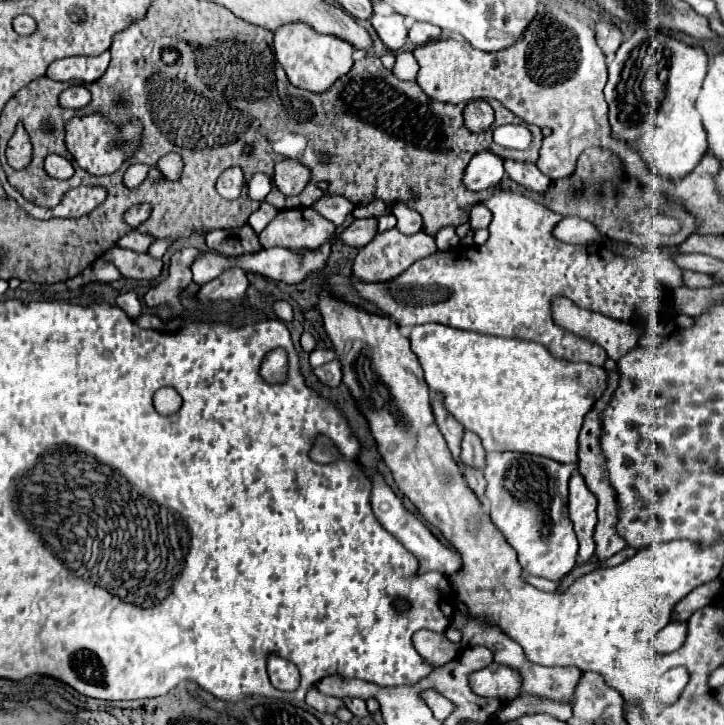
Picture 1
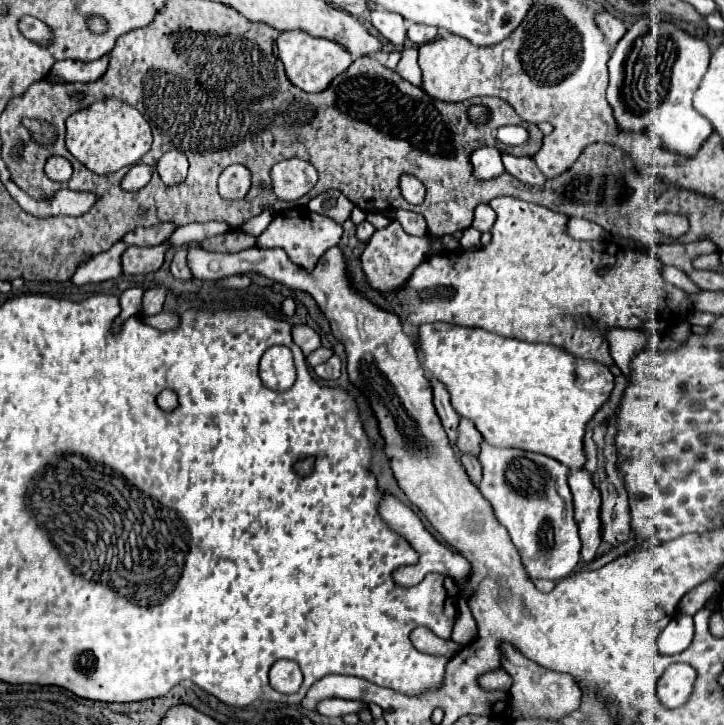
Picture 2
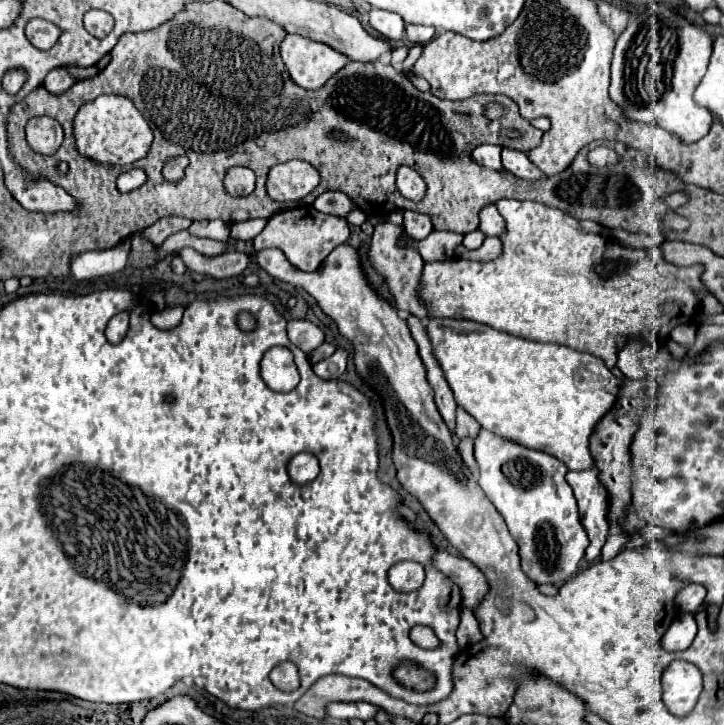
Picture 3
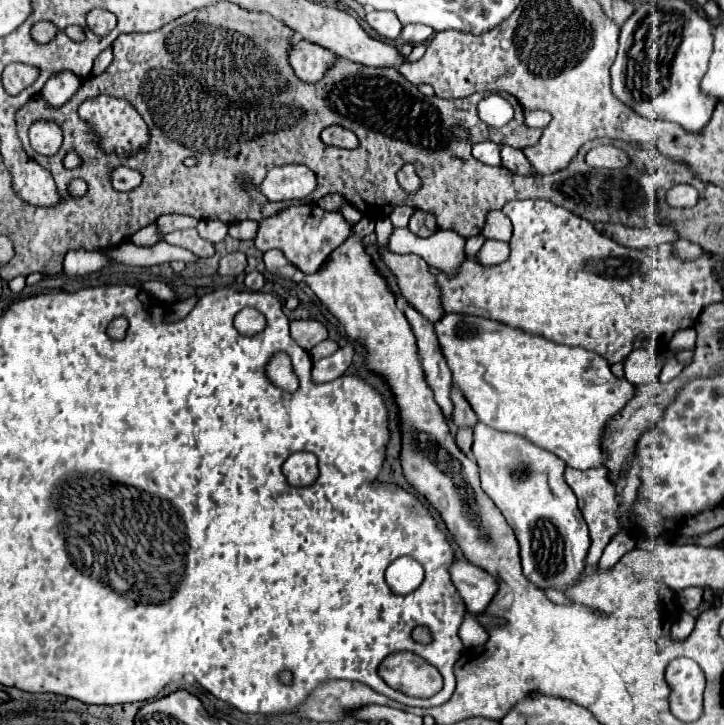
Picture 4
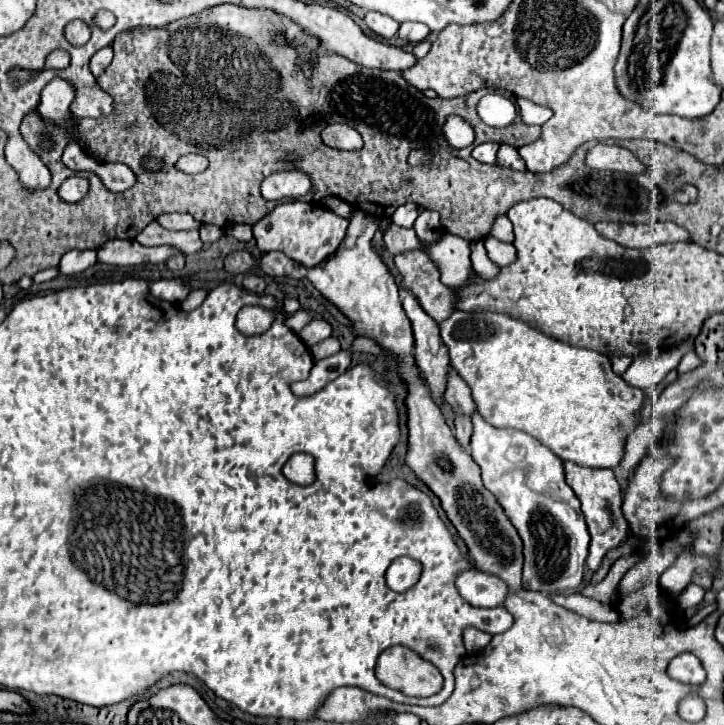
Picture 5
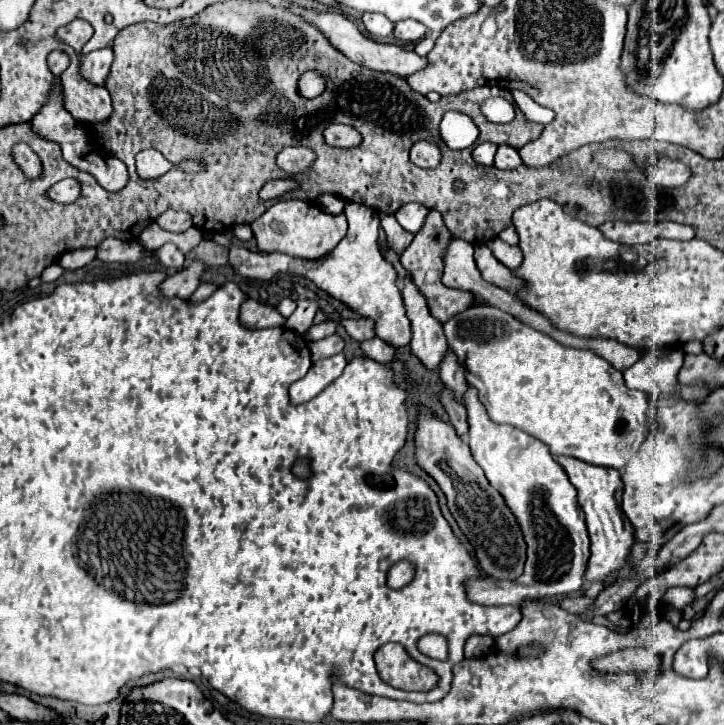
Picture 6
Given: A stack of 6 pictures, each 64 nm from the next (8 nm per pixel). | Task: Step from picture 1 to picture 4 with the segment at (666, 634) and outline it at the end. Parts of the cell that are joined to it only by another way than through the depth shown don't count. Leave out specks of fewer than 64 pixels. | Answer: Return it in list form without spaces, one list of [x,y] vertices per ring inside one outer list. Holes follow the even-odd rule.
[[[682,614],[680,620],[672,626],[672,638],[674,640],[684,640],[690,636],[690,632],[694,630],[694,618],[690,614]]]

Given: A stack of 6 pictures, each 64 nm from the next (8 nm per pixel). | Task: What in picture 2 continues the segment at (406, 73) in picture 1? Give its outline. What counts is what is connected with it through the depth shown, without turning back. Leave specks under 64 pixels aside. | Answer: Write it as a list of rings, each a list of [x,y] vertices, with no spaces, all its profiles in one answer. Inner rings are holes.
[[[408,48],[408,50],[404,50],[402,60],[400,60],[400,64],[398,64],[398,74],[400,74],[402,78],[406,78],[408,82],[412,82],[412,84],[416,84],[416,86],[422,88],[422,72],[420,72],[416,60],[418,60],[418,48]]]

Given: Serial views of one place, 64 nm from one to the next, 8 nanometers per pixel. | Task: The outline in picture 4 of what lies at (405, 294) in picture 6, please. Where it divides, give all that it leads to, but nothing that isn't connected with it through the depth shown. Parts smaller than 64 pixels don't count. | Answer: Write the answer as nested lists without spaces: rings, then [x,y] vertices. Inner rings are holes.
[[[410,304],[404,306],[404,314],[414,330],[416,342],[418,342],[418,356],[422,362],[424,378],[428,386],[434,392],[436,404],[442,408],[444,416],[452,416],[452,402],[450,402],[450,384],[452,384],[452,372],[444,360],[444,354],[440,352],[440,344],[436,340],[436,332],[432,328],[432,322],[420,312],[416,312]]]

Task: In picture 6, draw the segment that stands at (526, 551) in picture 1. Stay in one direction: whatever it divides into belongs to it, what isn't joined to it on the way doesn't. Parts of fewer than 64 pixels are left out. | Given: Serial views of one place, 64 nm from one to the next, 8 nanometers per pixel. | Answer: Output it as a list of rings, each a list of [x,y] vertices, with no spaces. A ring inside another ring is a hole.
[[[470,388],[464,394],[464,406],[468,412],[468,444],[472,450],[474,460],[484,468],[490,484],[500,490],[500,494],[506,498],[506,504],[518,518],[518,524],[524,532],[524,540],[528,544],[528,560],[524,574],[512,582],[499,582],[489,576],[484,576],[482,580],[472,580],[468,582],[468,594],[474,602],[480,604],[520,604],[522,600],[552,600],[556,596],[568,596],[574,594],[582,588],[586,564],[590,558],[590,540],[584,524],[584,514],[580,512],[576,488],[568,480],[564,468],[556,462],[556,458],[550,454],[548,446],[542,444],[538,438],[526,434],[524,430],[516,426],[506,426],[506,424],[496,424],[488,418],[486,408],[480,404],[476,388]]]

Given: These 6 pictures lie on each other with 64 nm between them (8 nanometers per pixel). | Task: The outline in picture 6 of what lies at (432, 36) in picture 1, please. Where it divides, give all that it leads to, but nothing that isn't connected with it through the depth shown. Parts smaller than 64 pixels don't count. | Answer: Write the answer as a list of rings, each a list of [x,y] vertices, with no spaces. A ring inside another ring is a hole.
[[[402,20],[394,24],[394,36],[404,42],[418,42],[426,36],[426,26],[420,24],[418,20]]]

